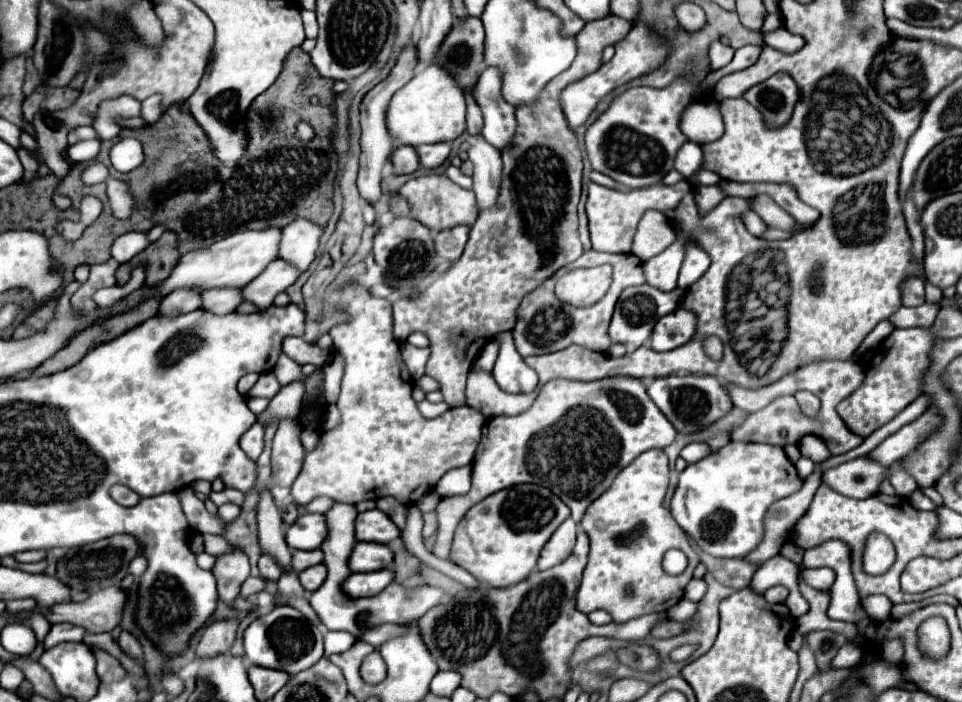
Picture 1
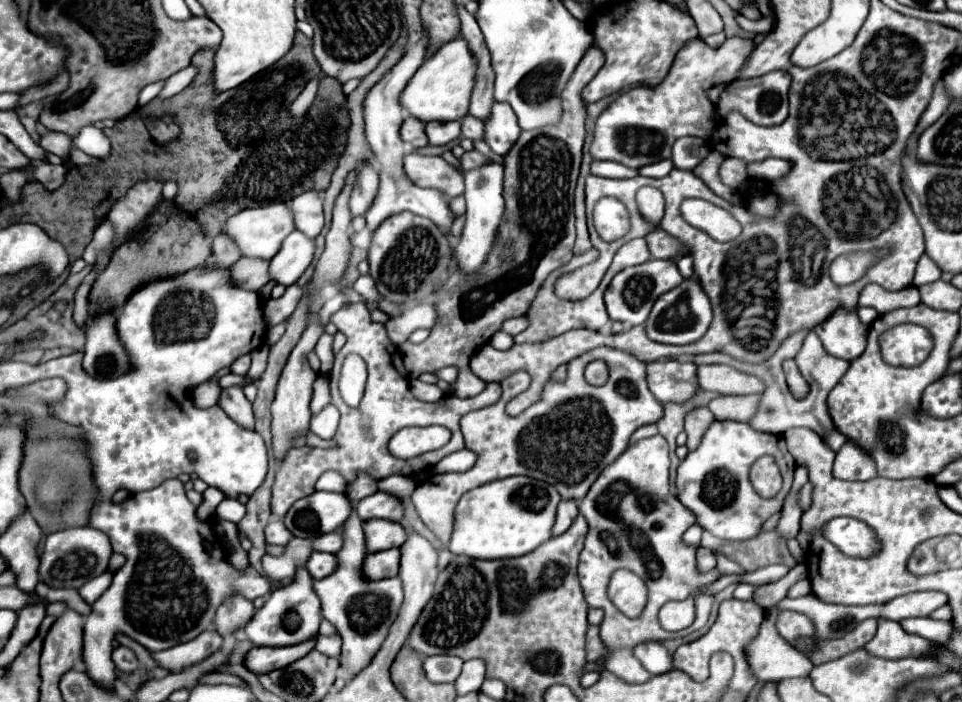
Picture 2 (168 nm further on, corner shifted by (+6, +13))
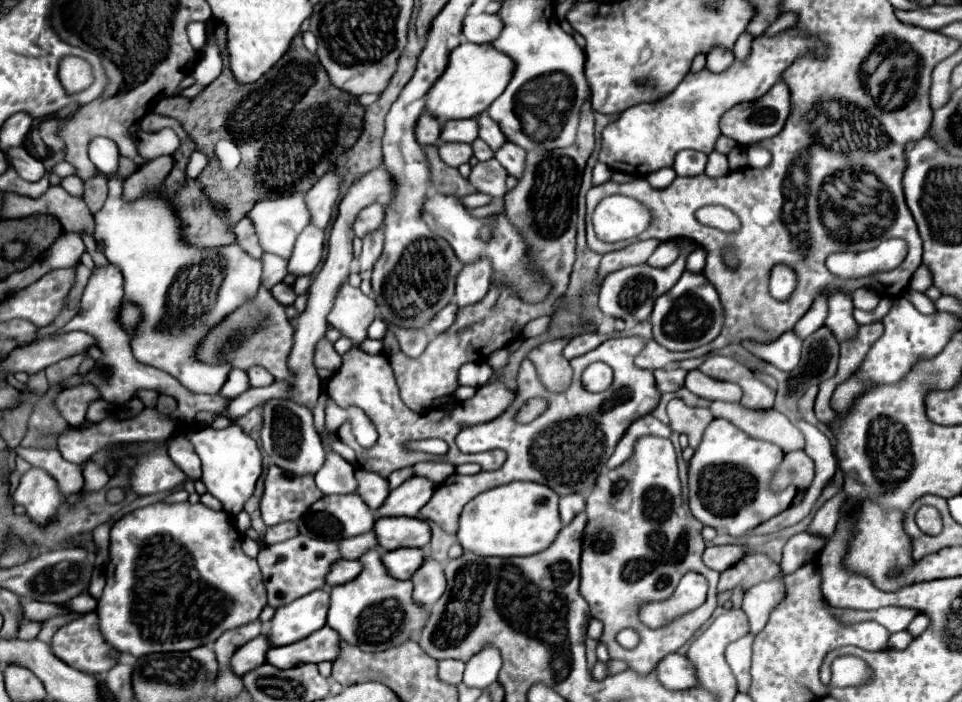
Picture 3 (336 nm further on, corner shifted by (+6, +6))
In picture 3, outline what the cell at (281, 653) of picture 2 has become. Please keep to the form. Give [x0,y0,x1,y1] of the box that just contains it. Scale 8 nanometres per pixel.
[265,626,339,670]

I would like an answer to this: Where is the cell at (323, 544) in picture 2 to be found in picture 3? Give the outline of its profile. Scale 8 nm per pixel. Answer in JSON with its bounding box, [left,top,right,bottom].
[339,532,377,560]

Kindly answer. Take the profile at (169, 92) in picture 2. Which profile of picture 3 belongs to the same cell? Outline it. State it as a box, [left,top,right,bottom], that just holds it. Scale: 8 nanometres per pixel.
[193,34,221,88]

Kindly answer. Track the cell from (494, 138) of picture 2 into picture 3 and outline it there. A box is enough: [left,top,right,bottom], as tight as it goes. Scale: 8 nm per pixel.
[495,140,525,176]

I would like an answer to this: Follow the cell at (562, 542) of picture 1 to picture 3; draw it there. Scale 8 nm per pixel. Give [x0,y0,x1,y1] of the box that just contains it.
[559,494,585,524]

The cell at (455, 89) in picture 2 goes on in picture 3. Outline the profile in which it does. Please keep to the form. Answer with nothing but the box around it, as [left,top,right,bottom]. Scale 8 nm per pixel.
[425,42,513,120]

